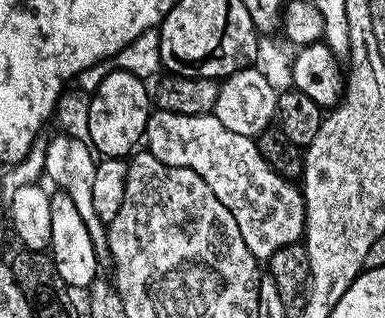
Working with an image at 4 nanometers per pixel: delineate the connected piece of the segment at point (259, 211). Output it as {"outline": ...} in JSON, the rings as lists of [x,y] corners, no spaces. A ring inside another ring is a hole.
{"outline":[[[156,109],[151,115],[151,119],[147,121],[147,133],[145,135],[145,146],[150,154],[157,156],[157,160],[161,160],[170,166],[180,166],[181,168],[189,168],[193,172],[197,172],[197,176],[201,176],[201,180],[205,180],[205,184],[209,184],[209,188],[213,192],[213,196],[217,196],[217,200],[221,200],[221,204],[225,204],[225,208],[229,208],[229,212],[233,212],[233,220],[237,220],[237,228],[241,228],[241,236],[245,240],[245,244],[249,248],[249,252],[256,260],[269,260],[273,256],[273,252],[277,252],[277,248],[288,246],[294,242],[300,241],[305,234],[305,223],[307,221],[307,211],[303,208],[303,192],[302,189],[294,181],[284,178],[278,174],[269,163],[261,156],[256,146],[256,139],[246,138],[237,132],[229,132],[229,128],[225,128],[225,124],[221,124],[221,120],[217,120],[214,113],[198,114],[197,116],[185,116],[184,114],[174,114],[173,112],[165,112]]]}

